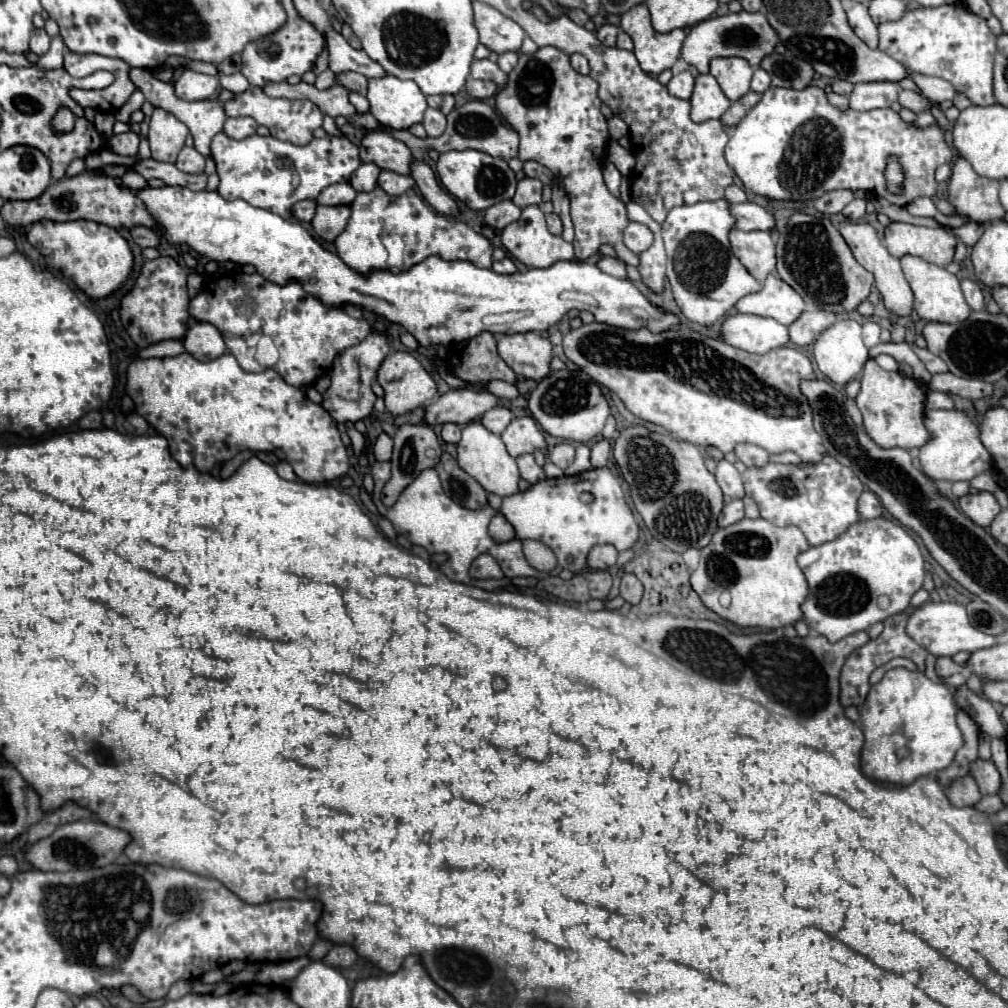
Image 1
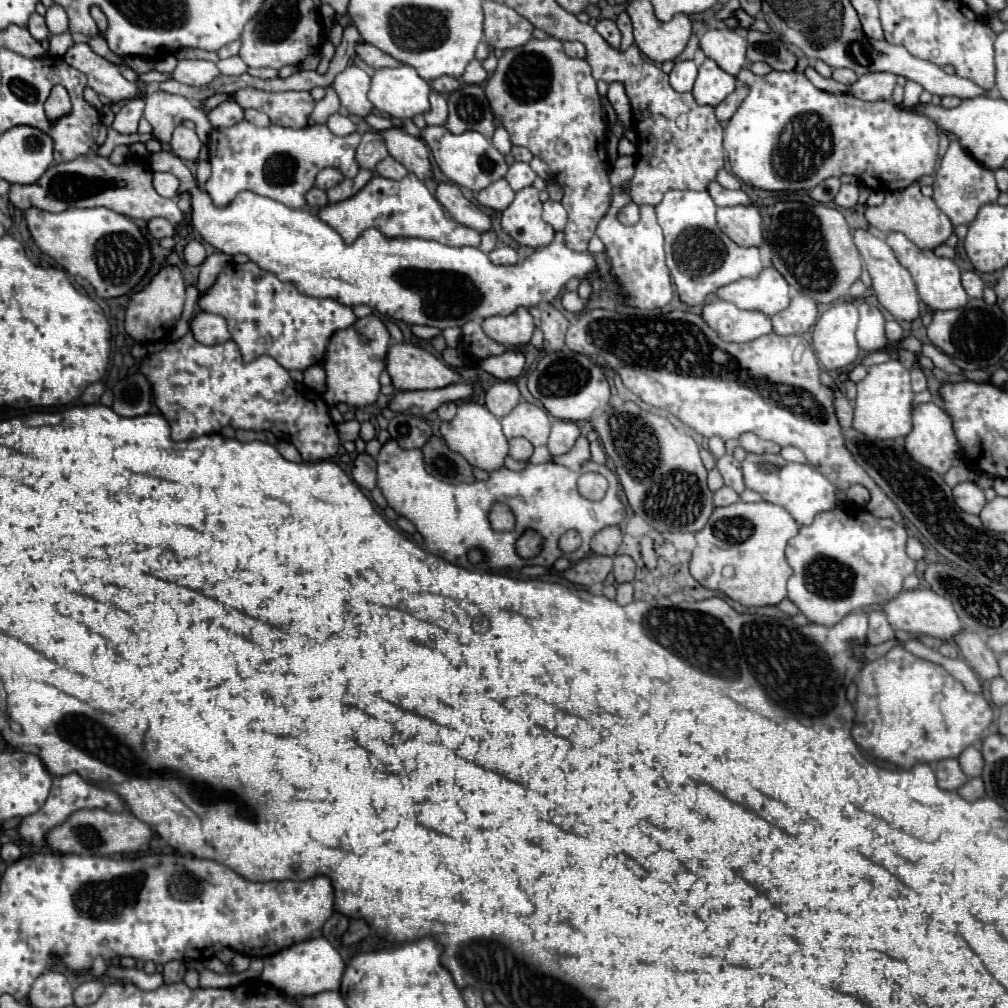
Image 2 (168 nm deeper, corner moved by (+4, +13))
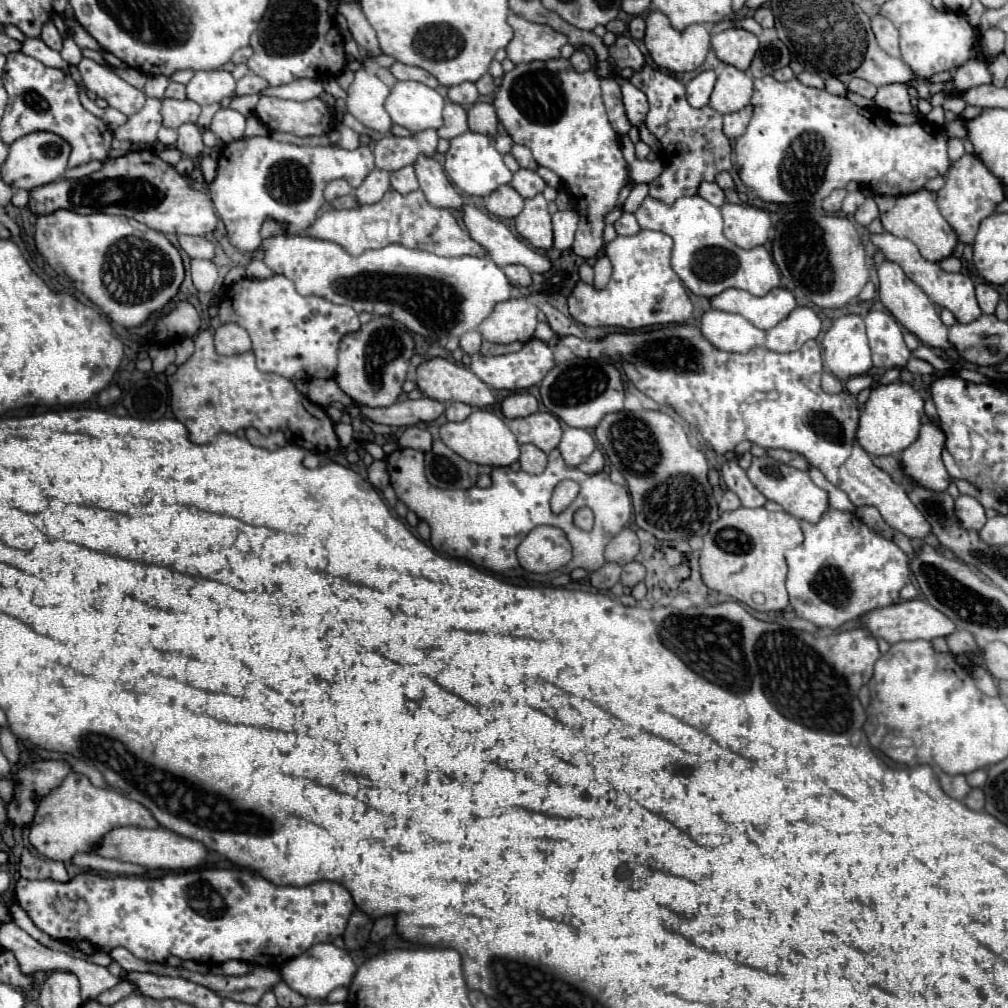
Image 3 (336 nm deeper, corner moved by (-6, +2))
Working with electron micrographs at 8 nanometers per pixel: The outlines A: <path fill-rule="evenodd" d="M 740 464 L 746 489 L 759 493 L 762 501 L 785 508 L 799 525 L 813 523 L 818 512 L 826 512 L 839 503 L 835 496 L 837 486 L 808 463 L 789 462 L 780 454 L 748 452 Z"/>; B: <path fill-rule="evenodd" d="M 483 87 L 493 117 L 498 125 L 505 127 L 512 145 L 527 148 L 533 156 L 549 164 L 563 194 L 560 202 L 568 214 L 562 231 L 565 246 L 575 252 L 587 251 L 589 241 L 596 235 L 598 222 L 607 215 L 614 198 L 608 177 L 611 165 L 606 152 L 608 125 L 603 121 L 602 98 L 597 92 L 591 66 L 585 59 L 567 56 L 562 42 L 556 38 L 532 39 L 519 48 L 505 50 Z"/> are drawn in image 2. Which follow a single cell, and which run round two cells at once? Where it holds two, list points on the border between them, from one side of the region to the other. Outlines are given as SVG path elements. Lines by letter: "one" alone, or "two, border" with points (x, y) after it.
A: one
B: one

